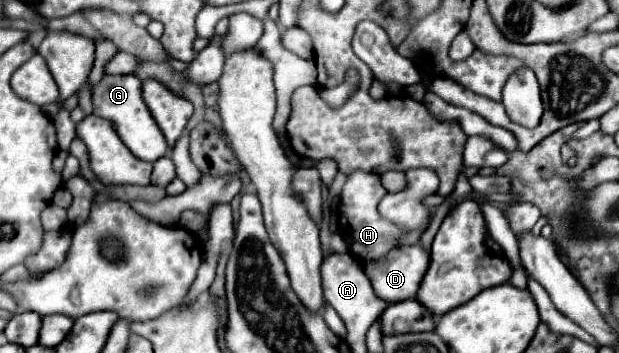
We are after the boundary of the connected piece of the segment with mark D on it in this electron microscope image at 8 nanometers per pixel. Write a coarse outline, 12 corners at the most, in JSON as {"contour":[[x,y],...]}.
{"contour":[[394,247],[360,265],[386,303],[416,297],[430,255]]}

